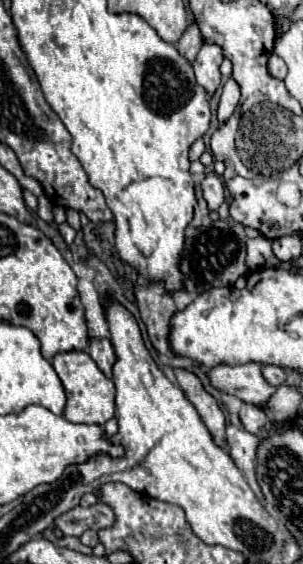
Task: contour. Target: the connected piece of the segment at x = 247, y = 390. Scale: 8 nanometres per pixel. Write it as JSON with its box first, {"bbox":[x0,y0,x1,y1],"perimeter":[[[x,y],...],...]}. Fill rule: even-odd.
{"bbox":[208,362,276,408],"perimeter":[[[254,362],[240,364],[240,366],[220,364],[220,366],[214,366],[208,372],[208,376],[214,388],[218,388],[220,392],[234,394],[246,404],[254,404],[258,408],[262,408],[276,392],[276,388],[270,386],[262,376],[260,364],[254,364]]]}

